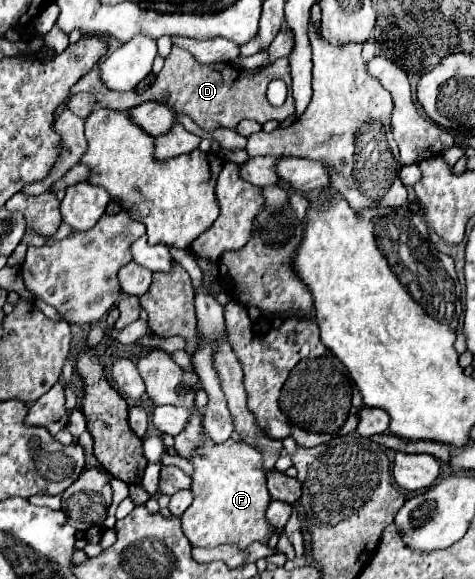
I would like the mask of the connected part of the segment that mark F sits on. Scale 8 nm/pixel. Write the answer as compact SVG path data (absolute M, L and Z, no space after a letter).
M197 412L193 416L193 420L189 422L189 426L185 428L183 434L175 436L175 450L179 456L191 460L191 464L195 466L193 472L193 504L185 510L185 514L181 516L183 520L183 532L189 540L189 544L195 546L203 546L203 548L215 548L219 544L231 544L235 542L239 548L249 546L251 542L259 540L259 542L269 542L271 538L271 526L265 518L265 508L271 500L267 486L265 486L265 470L261 466L261 454L251 448L251 446L241 446L235 440L227 440L223 444L213 444L211 440L207 440L201 434L201 414Z

